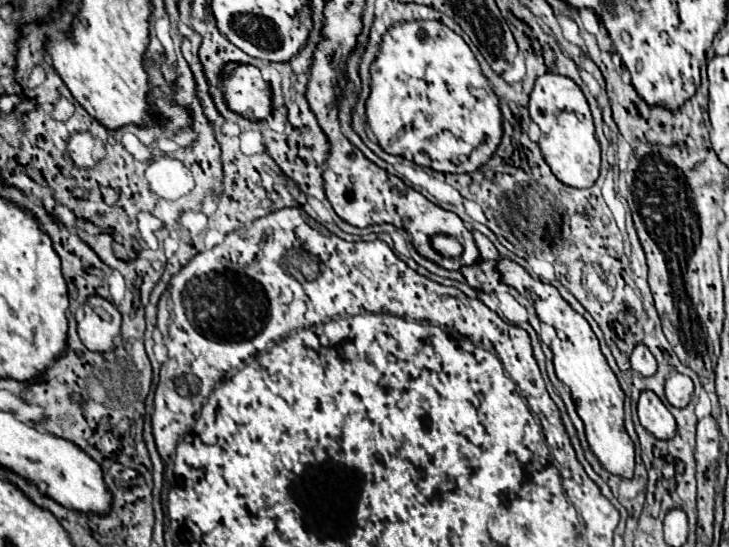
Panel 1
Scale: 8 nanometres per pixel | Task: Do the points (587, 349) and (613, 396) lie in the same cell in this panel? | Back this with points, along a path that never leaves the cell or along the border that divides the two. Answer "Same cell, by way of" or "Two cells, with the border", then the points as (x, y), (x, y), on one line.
Same cell, by way of (610, 390)

